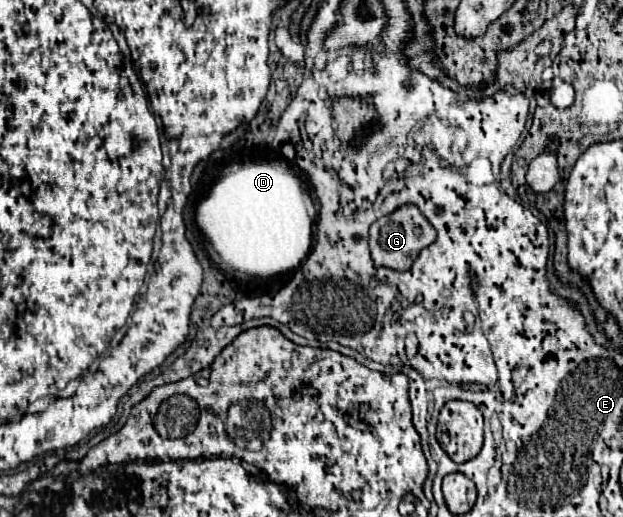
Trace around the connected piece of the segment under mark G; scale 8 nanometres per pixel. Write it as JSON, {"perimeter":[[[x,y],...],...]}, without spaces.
{"perimeter":[[[401,205],[393,213],[377,219],[371,225],[371,237],[369,237],[369,247],[371,247],[371,257],[375,259],[377,265],[389,267],[395,271],[407,271],[421,249],[429,247],[437,239],[437,231],[433,225],[425,219],[425,215],[419,211],[417,205]]]}

